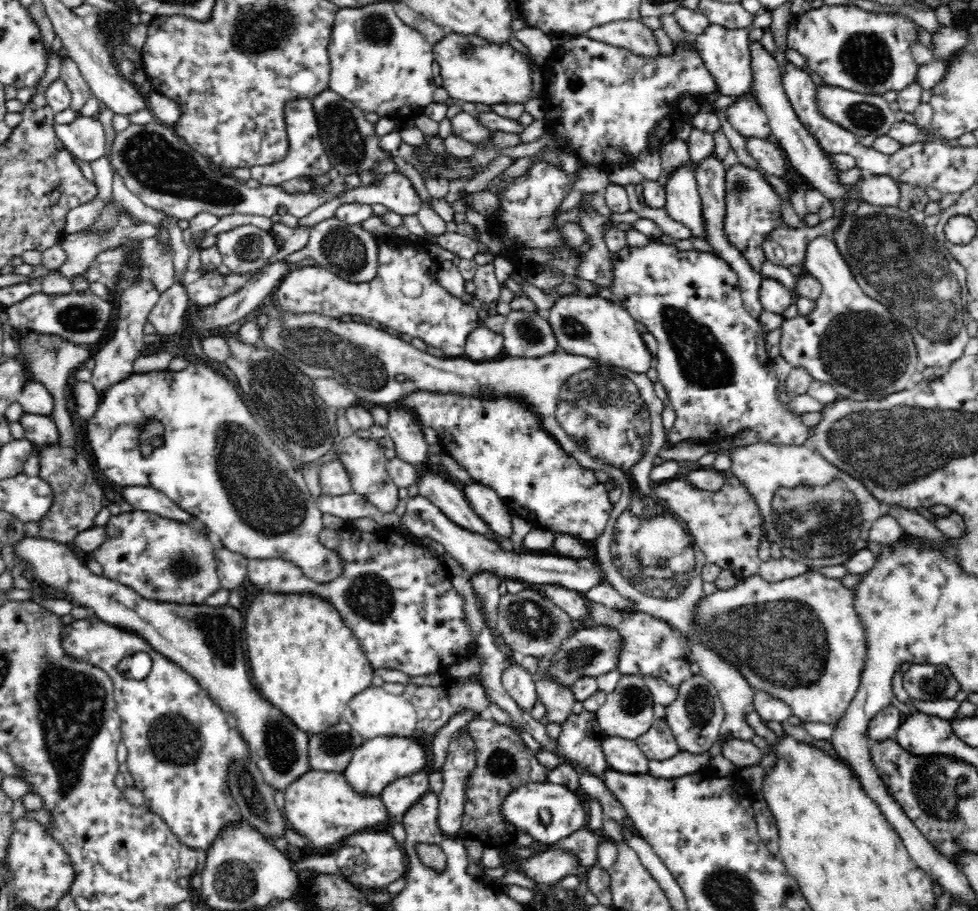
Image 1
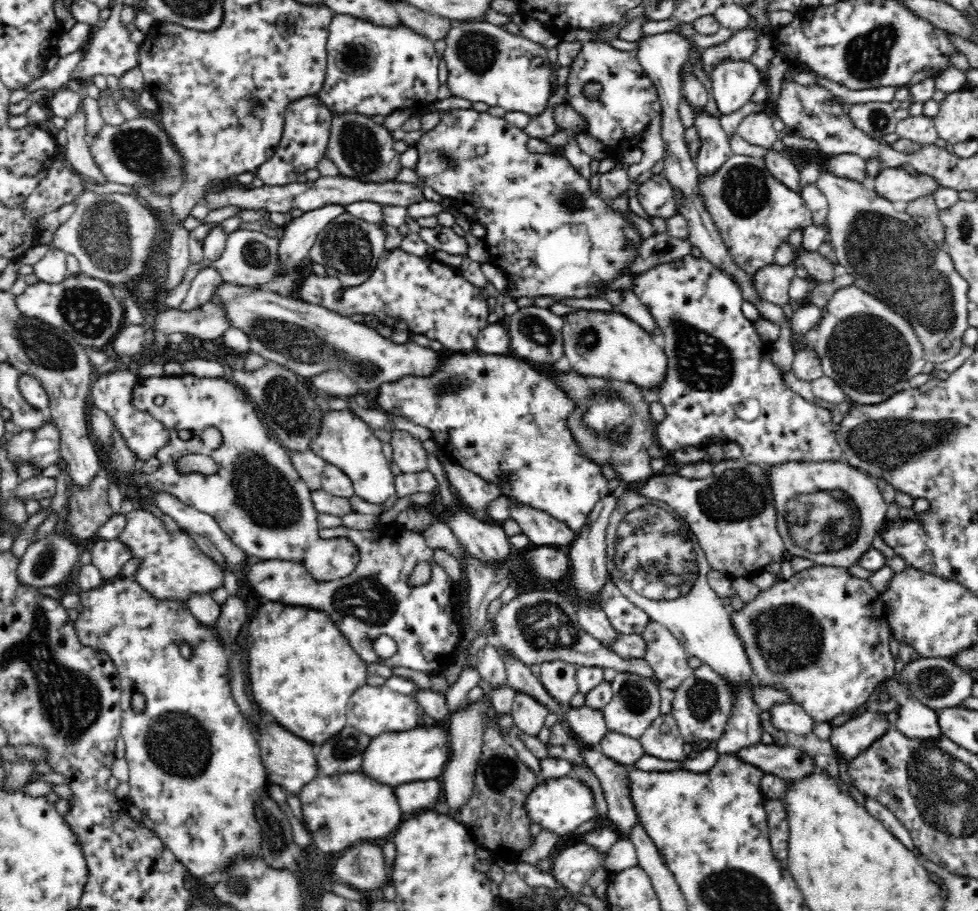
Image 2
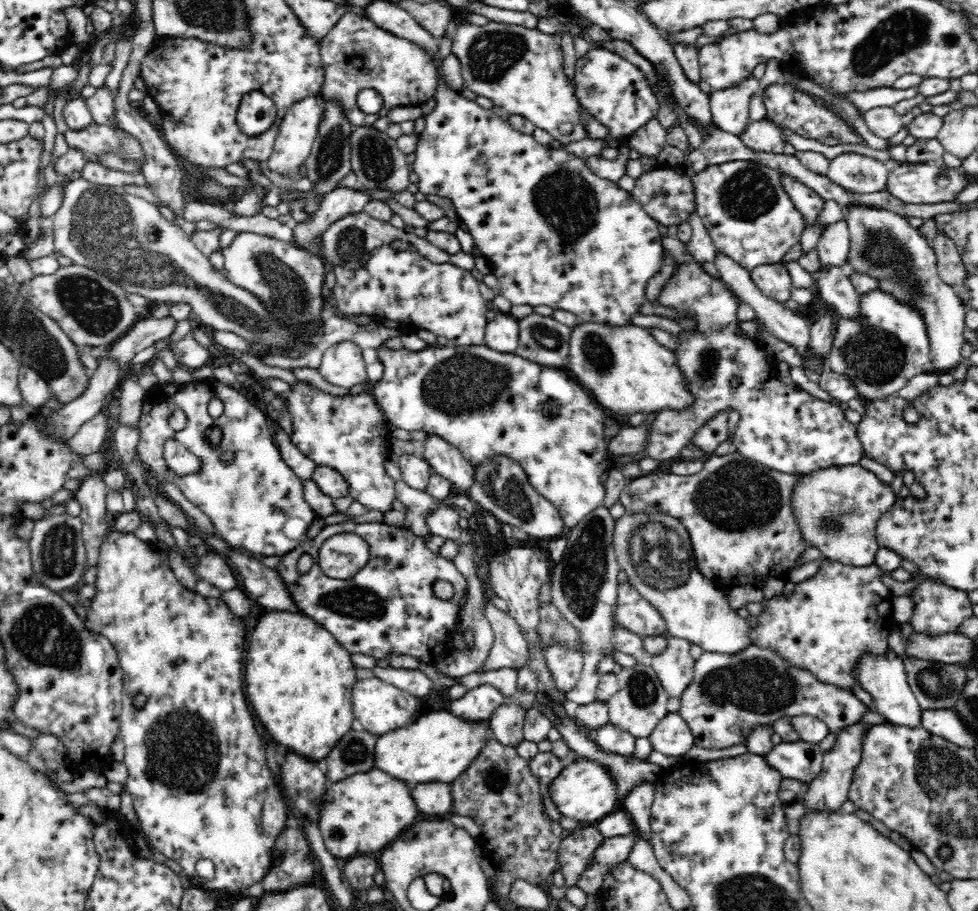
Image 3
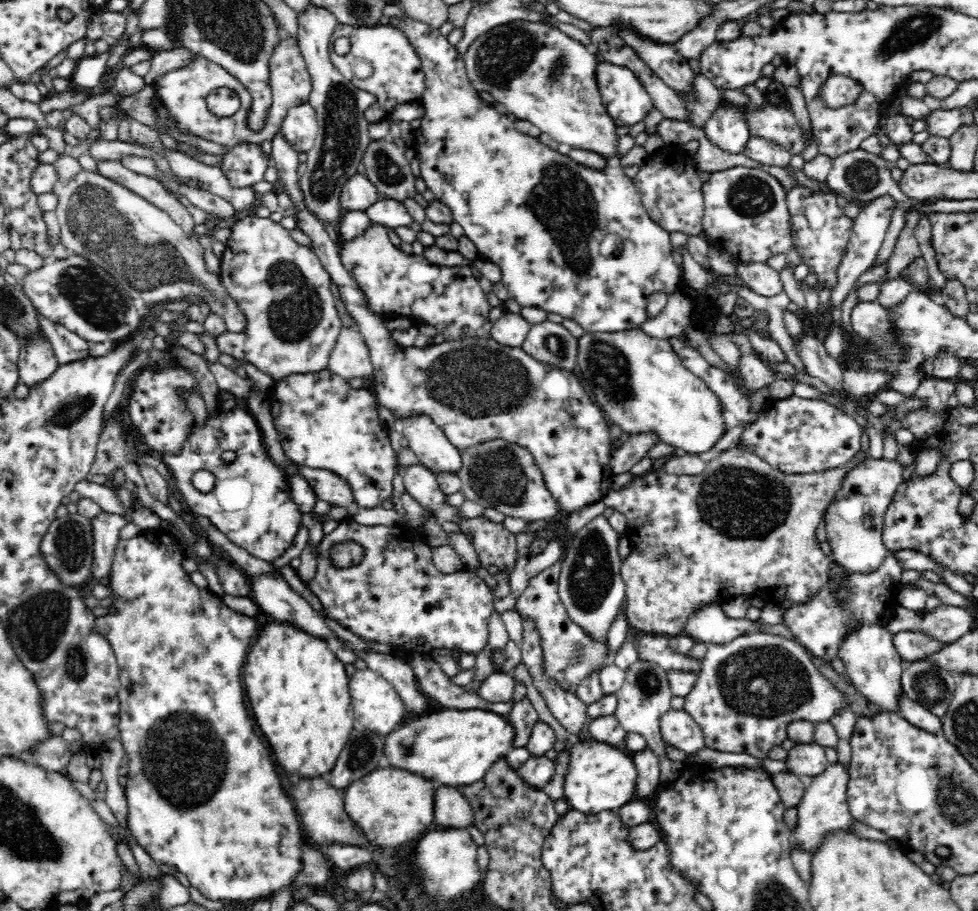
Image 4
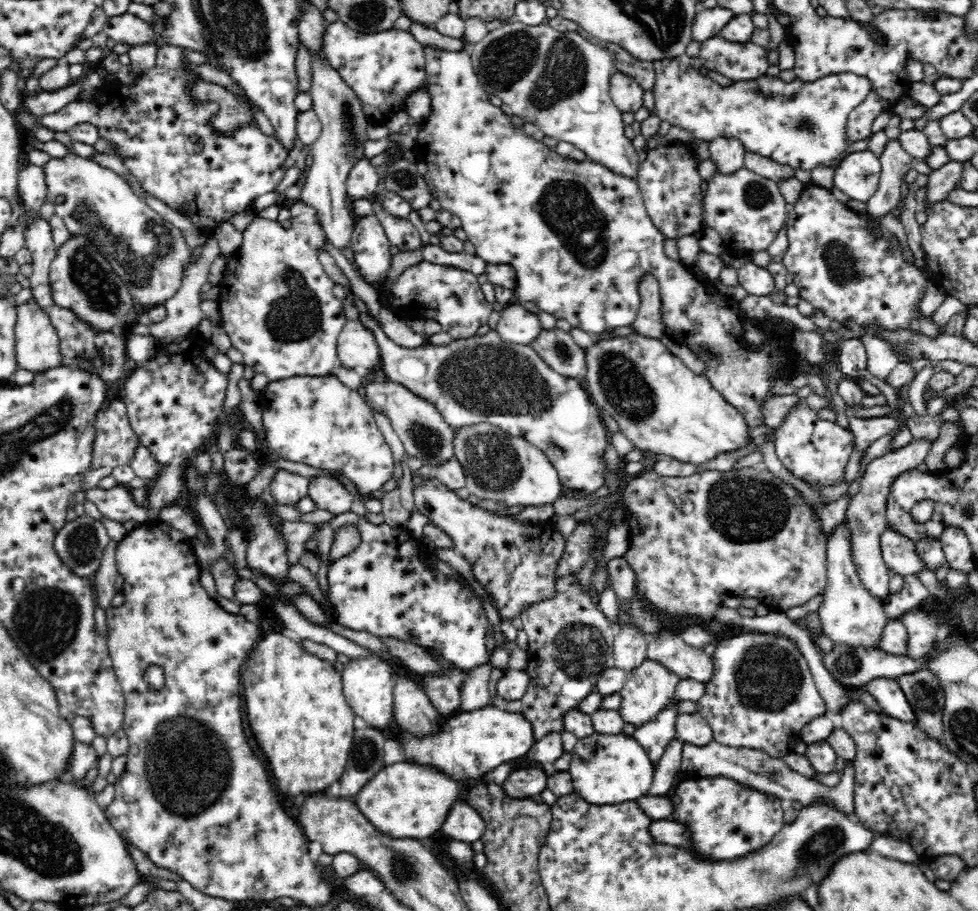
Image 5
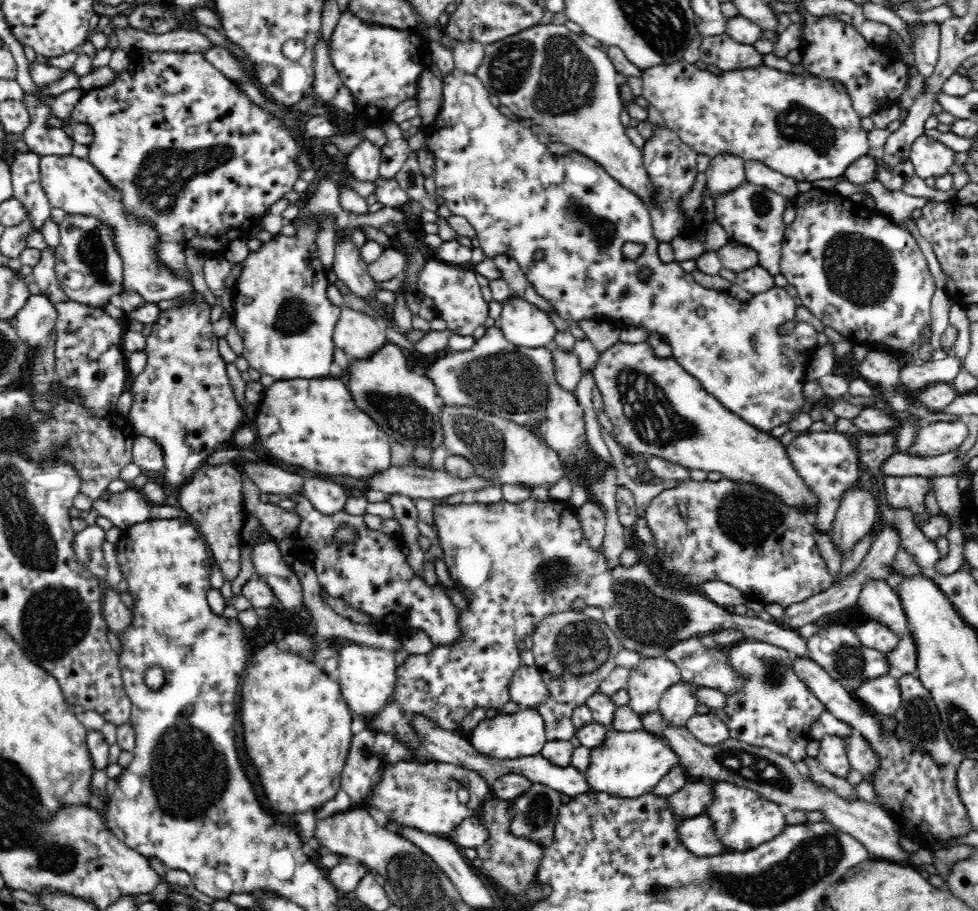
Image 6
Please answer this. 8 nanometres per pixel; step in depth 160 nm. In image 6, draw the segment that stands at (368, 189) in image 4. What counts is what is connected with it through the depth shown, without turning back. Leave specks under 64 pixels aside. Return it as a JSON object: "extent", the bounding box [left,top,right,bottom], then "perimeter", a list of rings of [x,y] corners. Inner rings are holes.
{"extent":[346,138,382,182],"perimeter":[[[364,138],[358,146],[352,148],[352,152],[349,152],[346,160],[346,170],[358,180],[374,182],[379,176],[382,155],[379,146]]]}

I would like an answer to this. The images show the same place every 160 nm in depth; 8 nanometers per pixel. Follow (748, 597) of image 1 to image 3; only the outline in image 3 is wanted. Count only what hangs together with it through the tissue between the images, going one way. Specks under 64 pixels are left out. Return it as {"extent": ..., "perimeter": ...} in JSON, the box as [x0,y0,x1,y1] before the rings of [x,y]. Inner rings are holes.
{"extent":[750,559,896,691],"perimeter":[[[826,559],[813,577],[795,584],[795,591],[790,597],[781,594],[765,602],[758,625],[750,631],[750,640],[762,648],[777,650],[785,660],[811,670],[822,682],[850,691],[852,686],[857,685],[854,664],[860,654],[880,654],[889,646],[888,636],[896,620],[891,608],[894,595],[882,581],[887,574],[890,572],[882,570],[877,564],[855,567]]]}

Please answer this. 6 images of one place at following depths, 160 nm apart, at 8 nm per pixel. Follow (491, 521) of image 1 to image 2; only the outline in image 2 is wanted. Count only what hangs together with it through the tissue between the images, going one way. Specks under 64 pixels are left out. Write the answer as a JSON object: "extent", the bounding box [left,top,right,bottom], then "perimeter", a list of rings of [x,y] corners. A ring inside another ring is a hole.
{"extent":[437,450,500,517],"perimeter":[[[439,450],[437,457],[450,484],[462,498],[462,502],[466,502],[472,508],[472,512],[477,510],[479,515],[484,517],[484,510],[488,506],[487,502],[498,498],[498,494],[500,494],[498,486],[464,468],[460,462],[453,458],[452,454]]]}

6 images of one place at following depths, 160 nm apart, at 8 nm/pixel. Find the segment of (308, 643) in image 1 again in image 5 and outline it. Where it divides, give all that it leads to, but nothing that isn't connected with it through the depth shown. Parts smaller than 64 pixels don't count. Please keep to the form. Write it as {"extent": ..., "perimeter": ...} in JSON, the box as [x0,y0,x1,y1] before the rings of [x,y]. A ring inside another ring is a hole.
{"extent":[242,632,355,796],"perimeter":[[[287,632],[268,633],[252,649],[246,664],[242,674],[246,716],[256,744],[270,762],[276,789],[286,796],[326,792],[343,776],[355,735],[355,714],[345,699],[341,675],[333,664],[302,649],[299,639]]]}

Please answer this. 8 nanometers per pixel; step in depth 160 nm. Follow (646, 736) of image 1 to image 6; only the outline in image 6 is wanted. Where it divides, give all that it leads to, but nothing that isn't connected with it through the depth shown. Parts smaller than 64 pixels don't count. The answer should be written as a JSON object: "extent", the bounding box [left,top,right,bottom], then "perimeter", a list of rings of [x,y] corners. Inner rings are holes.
{"extent":[685,712,731,746],"perimeter":[[[712,712],[698,713],[690,718],[685,725],[699,742],[707,746],[718,746],[718,744],[731,739],[725,722],[722,722]]]}

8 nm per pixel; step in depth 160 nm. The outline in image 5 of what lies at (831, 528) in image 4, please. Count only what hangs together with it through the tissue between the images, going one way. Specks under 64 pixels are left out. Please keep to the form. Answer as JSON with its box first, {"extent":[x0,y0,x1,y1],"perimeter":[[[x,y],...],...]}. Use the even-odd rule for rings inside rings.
{"extent":[845,438,934,602],"perimeter":[[[912,438],[912,440],[900,448],[891,449],[884,455],[877,457],[867,465],[864,478],[862,480],[859,492],[852,497],[848,506],[845,522],[849,526],[849,532],[852,537],[852,556],[856,570],[864,589],[880,602],[890,596],[888,566],[885,564],[880,547],[880,534],[884,532],[886,516],[886,504],[890,486],[900,474],[908,470],[916,469],[923,463],[924,458],[932,448],[934,440],[929,438]]]}

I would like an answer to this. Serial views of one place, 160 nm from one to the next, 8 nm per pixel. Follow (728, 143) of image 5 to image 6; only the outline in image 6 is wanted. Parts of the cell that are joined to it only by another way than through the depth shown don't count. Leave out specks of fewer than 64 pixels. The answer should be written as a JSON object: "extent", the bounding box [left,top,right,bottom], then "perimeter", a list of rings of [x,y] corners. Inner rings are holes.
{"extent":[706,154,745,202],"perimeter":[[[723,154],[715,156],[707,169],[706,189],[713,202],[727,195],[745,181],[744,159]]]}

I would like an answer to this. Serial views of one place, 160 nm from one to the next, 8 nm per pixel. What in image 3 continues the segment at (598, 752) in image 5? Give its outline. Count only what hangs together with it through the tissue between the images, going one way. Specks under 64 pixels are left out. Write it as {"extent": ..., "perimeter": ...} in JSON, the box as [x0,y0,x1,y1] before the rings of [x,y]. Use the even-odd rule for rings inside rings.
{"extent":[550,756,621,822],"perimeter":[[[584,756],[565,765],[560,775],[551,783],[550,793],[558,812],[564,817],[580,822],[600,822],[621,808],[618,798],[618,781],[604,765]]]}

